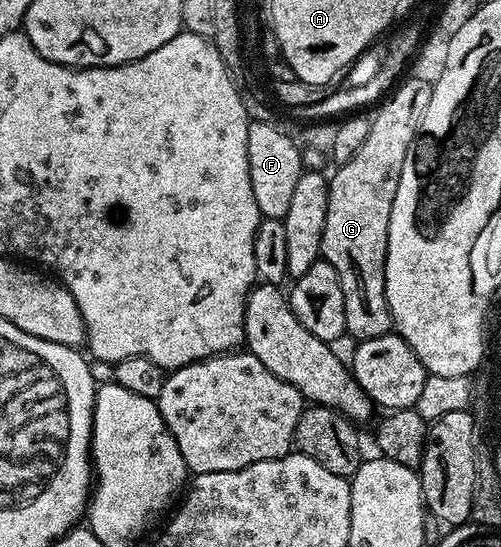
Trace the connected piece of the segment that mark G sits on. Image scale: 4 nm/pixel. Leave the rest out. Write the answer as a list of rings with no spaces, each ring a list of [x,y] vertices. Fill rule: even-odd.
[[[407,78],[391,97],[388,95],[375,108],[380,107],[371,116],[369,135],[361,142],[357,154],[349,162],[338,165],[336,172],[329,176],[329,210],[325,214],[325,234],[321,234],[321,256],[339,275],[341,294],[345,298],[346,335],[352,336],[355,342],[377,338],[393,328],[385,290],[389,214],[393,210],[401,166],[405,166],[405,154],[409,154],[425,106],[429,106],[432,87],[429,81]]]

